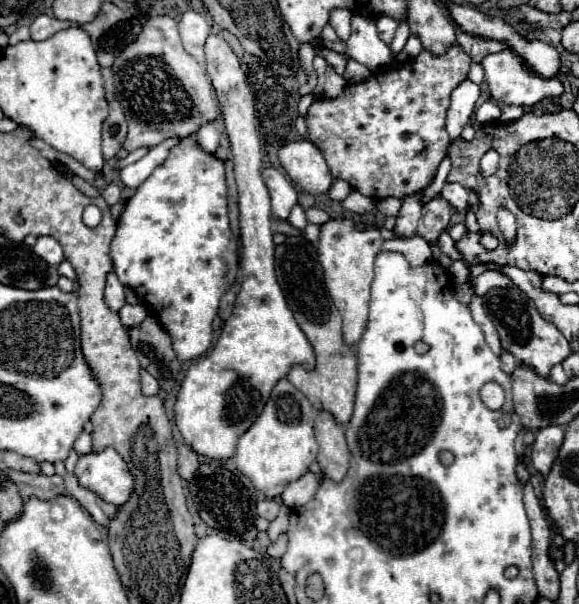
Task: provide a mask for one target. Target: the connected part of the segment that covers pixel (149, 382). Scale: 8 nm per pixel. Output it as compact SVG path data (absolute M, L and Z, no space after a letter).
M142 371L142 393L144 395L158 395L160 393L158 381L150 373L146 373L146 371Z

